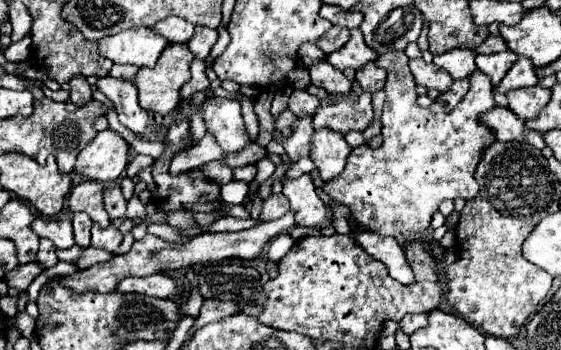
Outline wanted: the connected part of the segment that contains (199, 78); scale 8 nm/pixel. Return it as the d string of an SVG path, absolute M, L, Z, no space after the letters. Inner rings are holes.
M195 59L191 63L191 79L183 85L183 91L181 91L181 101L179 101L179 109L185 101L191 99L193 93L197 91L207 91L209 87L209 79L205 77L205 63L201 59Z

